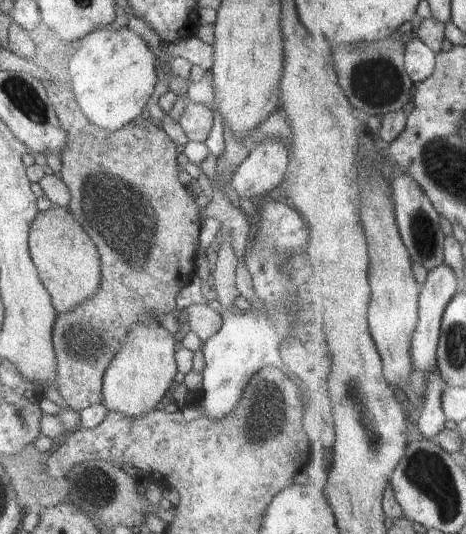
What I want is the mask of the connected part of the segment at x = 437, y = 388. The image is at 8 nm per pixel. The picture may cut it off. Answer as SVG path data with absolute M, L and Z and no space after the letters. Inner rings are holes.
M434 371L428 375L428 385L424 386L424 405L422 406L419 428L426 439L438 443L440 433L446 429L448 418L444 413L444 382L442 375ZM443 380L443 381L442 381Z

